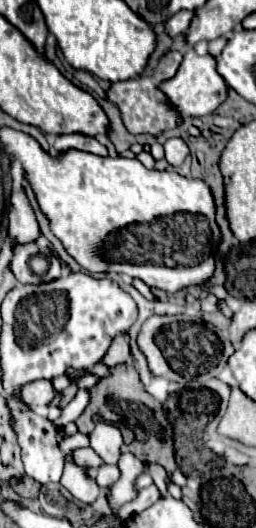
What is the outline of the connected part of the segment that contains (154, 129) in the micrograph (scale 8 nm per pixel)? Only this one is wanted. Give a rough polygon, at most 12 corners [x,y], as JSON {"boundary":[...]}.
{"boundary":[[167,52],[151,76],[107,90],[131,134],[181,124],[157,84],[175,76],[181,52]]}

